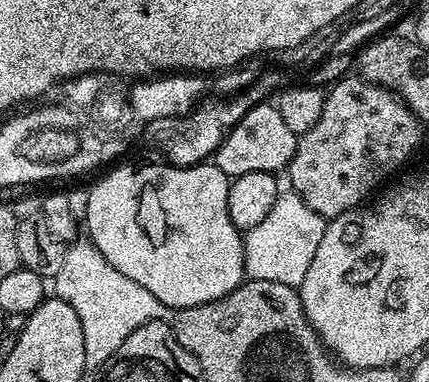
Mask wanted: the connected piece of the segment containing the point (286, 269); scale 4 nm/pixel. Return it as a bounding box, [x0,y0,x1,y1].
[244,192,327,288]

